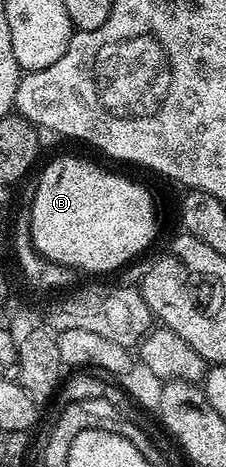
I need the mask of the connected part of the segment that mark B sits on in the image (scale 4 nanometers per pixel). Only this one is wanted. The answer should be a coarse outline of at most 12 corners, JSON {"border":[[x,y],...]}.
{"border":[[78,156],[43,170],[31,242],[114,272],[158,232],[144,185]]}

